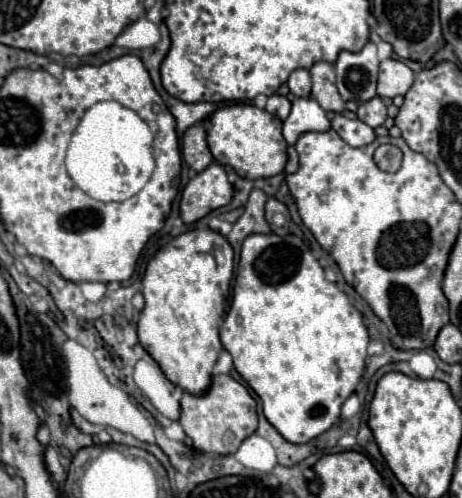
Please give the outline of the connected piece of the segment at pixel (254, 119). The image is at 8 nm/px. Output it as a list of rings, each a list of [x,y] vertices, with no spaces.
[[[232,104],[216,110],[210,118],[208,146],[216,162],[230,164],[238,176],[248,180],[270,178],[284,172],[288,162],[288,144],[282,136],[282,120],[254,104]]]

